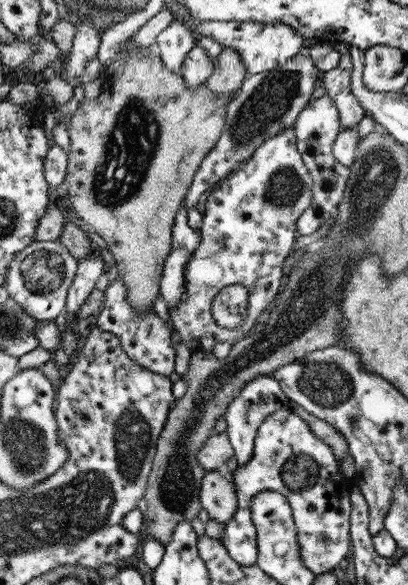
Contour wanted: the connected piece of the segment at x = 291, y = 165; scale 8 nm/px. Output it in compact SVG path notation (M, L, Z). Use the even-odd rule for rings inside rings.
M286 127L280 135L268 139L254 155L242 162L236 172L232 171L232 175L220 179L220 182L207 192L203 222L199 229L202 241L192 253L184 270L185 294L175 308L168 309L173 328L180 335L182 345L191 347L191 343L200 341L204 335L212 335L216 342L227 341L233 345L250 334L250 329L254 327L258 317L262 317L268 305L279 295L278 289L285 273L284 260L289 257L292 245L296 242L297 221L310 205L312 187L312 177L297 151L294 129ZM234 284L243 285L248 290L248 315L236 329L218 327L211 312L213 299L221 289Z

